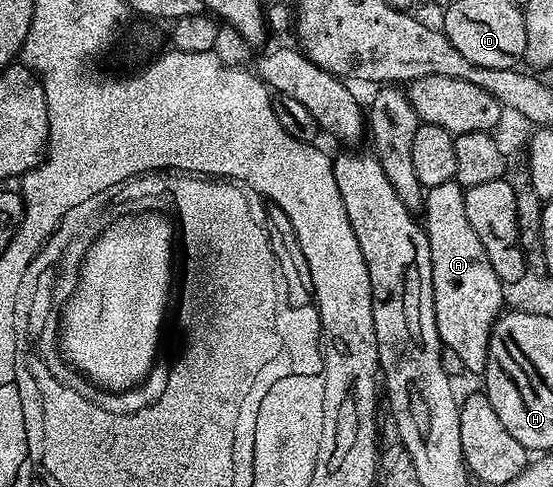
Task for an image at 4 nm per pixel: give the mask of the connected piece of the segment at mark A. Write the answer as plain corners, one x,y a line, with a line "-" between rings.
455,180
427,187
422,225
430,244
438,336
443,349
458,352
469,375
480,376
486,368
492,325
500,317
505,305
505,283
501,282
498,272
494,272
494,267
490,265
490,256
486,256
486,248
482,248
482,240
478,240
478,232
470,228
464,192
465,187

